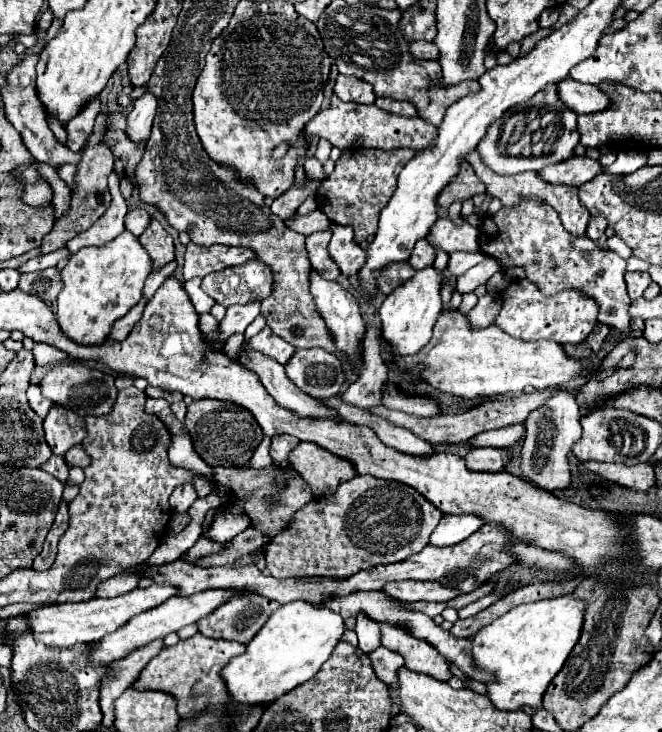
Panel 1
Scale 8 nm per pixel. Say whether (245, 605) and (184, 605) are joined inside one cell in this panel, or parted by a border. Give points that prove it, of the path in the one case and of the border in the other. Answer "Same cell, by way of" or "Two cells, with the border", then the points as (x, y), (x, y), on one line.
Two cells, with the border (197, 623), (198, 620), (201, 620), (204, 616), (209, 616), (214, 610), (217, 610), (235, 595), (246, 595), (247, 593)

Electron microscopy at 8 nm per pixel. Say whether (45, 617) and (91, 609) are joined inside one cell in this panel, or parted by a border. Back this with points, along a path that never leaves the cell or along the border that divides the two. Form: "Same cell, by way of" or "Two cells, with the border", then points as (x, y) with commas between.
Same cell, by way of (68, 616)

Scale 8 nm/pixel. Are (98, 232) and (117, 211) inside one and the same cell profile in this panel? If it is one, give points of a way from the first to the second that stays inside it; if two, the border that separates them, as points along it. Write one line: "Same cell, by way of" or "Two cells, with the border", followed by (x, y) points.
Same cell, by way of (109, 220)

